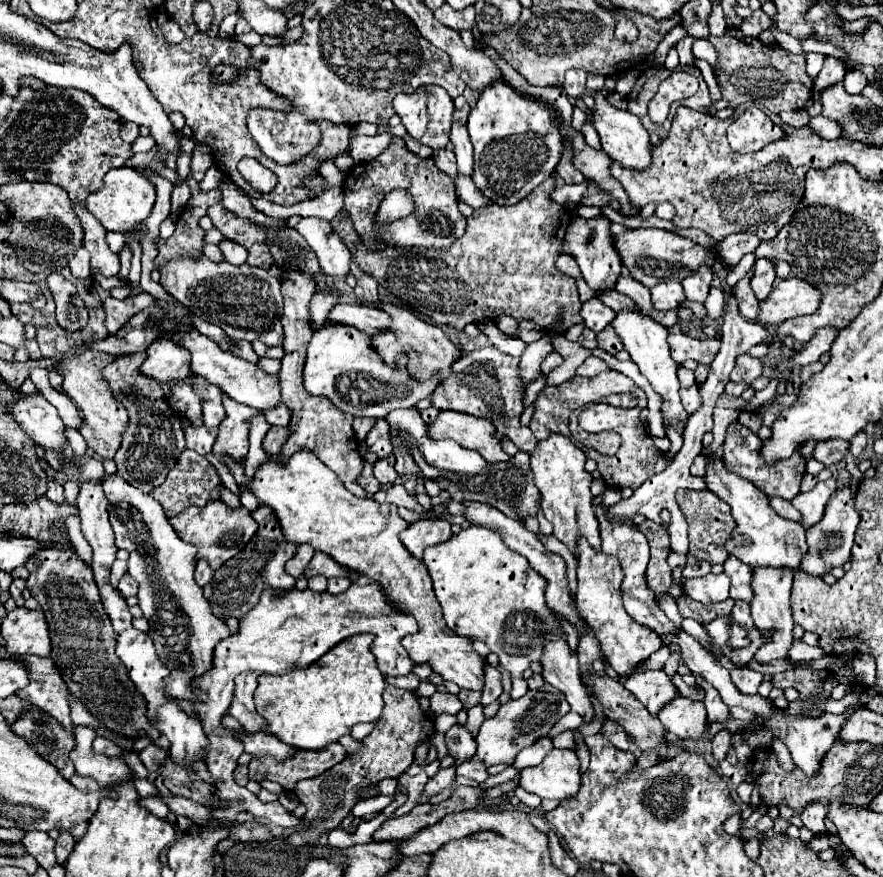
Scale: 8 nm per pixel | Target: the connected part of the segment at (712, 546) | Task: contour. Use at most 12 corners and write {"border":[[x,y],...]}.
{"border":[[678,490],[690,554],[724,564],[736,522],[710,490]]}

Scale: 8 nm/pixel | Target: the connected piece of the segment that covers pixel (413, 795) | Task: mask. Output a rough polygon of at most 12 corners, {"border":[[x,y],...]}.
{"border":[[403,774],[398,783],[407,788],[408,799],[393,817],[407,814],[418,804],[428,777]]}

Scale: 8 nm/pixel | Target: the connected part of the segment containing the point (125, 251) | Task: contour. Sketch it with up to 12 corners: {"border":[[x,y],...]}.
{"border":[[128,242],[119,254],[121,269],[117,275],[128,280],[131,249]]}

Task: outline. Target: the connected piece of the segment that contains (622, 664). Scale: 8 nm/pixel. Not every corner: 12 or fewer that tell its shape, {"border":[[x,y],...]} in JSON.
{"border":[[578,540],[578,610],[626,678],[662,646],[626,614],[620,562]]}

